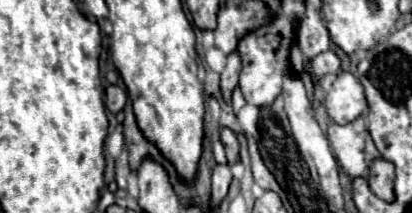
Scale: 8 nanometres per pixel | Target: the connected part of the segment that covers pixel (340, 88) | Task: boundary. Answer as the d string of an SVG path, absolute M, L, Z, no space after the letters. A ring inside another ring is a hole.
M341 71L331 83L331 89L325 97L325 105L329 117L339 125L351 123L353 119L365 115L367 99L363 93L363 85L359 85L357 75L349 71Z

